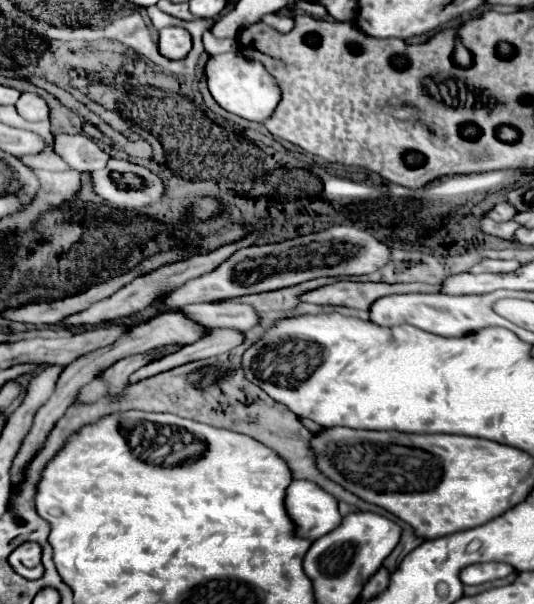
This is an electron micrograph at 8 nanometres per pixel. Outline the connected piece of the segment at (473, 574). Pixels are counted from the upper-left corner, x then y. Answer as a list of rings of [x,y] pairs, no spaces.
[[[475,563],[465,567],[459,577],[463,585],[481,585],[481,583],[505,577],[514,571],[514,568],[507,563]]]

